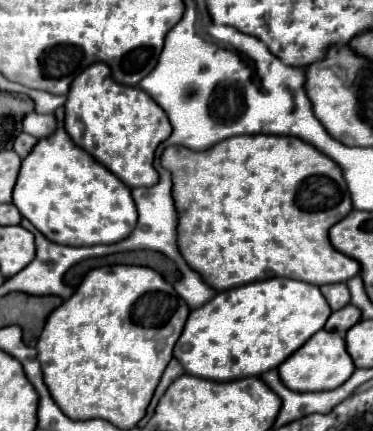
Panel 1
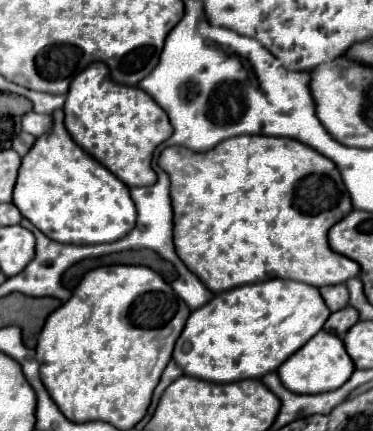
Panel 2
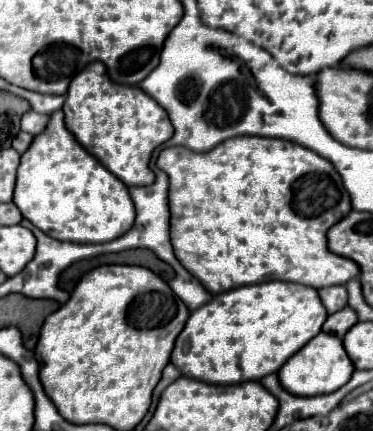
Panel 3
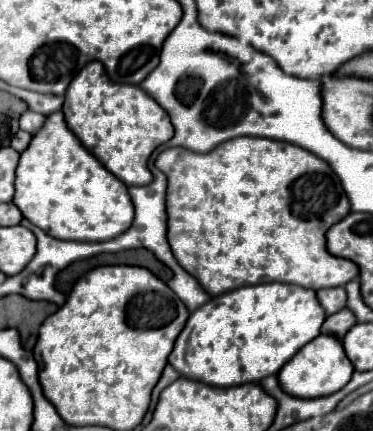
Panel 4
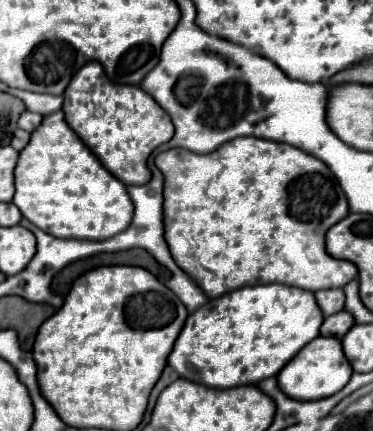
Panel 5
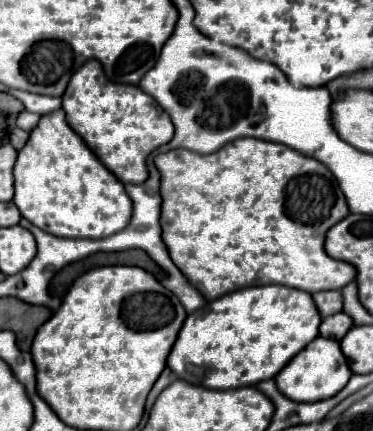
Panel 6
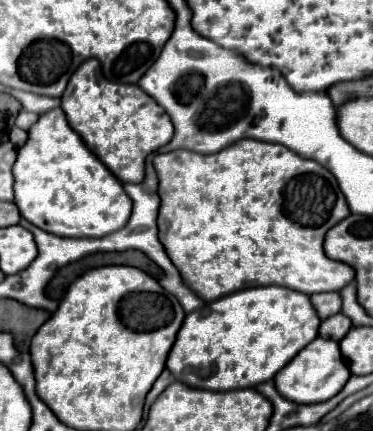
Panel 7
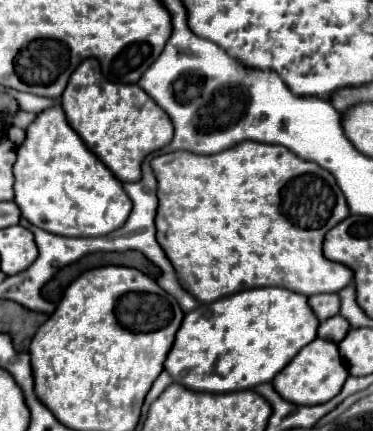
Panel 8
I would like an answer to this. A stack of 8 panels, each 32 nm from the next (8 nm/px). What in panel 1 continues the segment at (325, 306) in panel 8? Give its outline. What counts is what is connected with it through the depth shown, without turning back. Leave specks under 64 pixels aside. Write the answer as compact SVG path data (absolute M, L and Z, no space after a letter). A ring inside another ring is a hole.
M344 282L320 286L320 292L332 310L340 310L350 302L350 292L348 292L348 286Z

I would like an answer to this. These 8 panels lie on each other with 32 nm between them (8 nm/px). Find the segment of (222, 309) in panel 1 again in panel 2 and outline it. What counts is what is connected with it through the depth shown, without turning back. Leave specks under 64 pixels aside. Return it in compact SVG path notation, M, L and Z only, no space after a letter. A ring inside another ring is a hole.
M266 280L258 284L238 286L216 294L208 304L194 310L176 342L172 360L180 364L182 372L192 378L206 382L228 384L248 378L262 378L268 372L276 372L284 360L288 360L296 350L300 350L314 334L318 334L328 320L328 308L320 300L320 292L314 286L294 282L294 280Z

